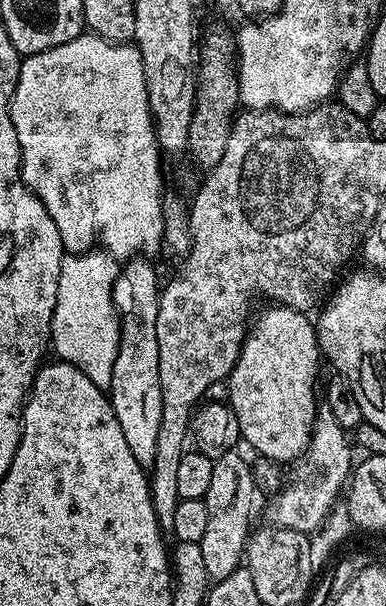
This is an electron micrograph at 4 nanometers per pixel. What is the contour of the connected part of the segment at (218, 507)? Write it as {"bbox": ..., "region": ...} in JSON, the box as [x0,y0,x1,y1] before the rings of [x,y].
{"bbox":[199,453,257,582],"region":[[[225,453],[214,458],[214,462],[213,479],[209,482],[209,491],[205,498],[209,507],[209,519],[199,545],[205,571],[212,582],[217,582],[233,575],[233,571],[237,571],[244,564],[249,530],[252,528],[251,508],[255,505],[257,490],[251,465],[244,463],[235,453]]]}

